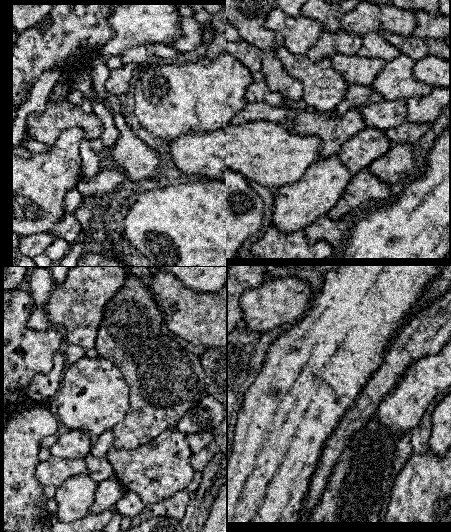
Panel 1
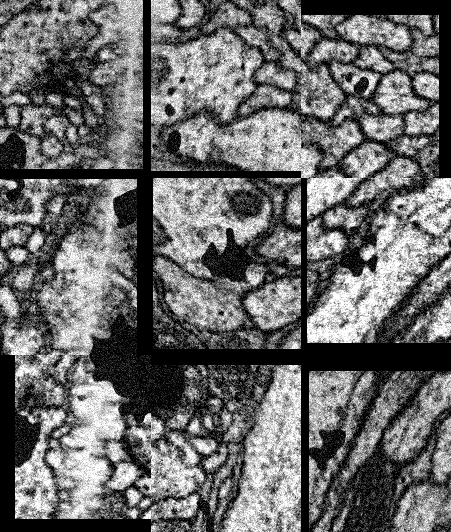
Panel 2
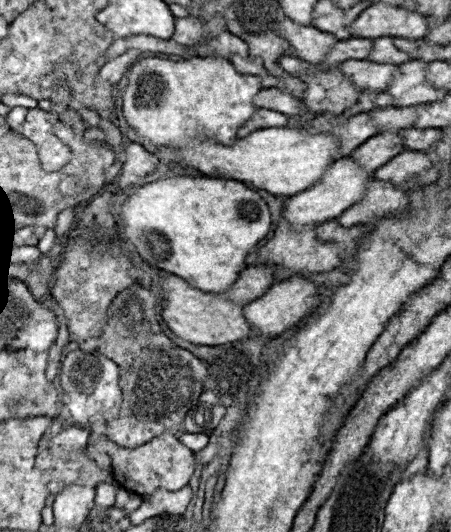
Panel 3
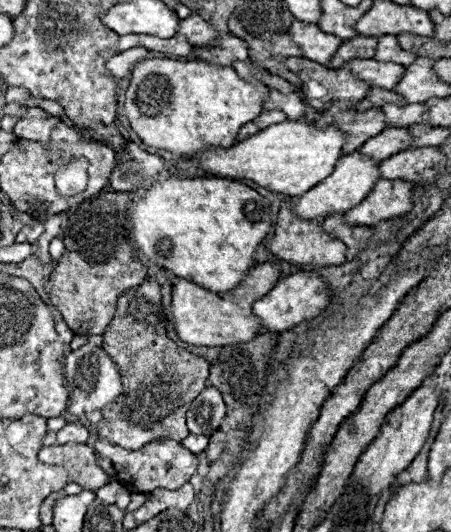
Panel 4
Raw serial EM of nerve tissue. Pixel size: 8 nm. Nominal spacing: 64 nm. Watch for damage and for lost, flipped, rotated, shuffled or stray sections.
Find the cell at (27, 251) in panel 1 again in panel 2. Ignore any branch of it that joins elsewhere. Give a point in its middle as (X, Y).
(11, 237)

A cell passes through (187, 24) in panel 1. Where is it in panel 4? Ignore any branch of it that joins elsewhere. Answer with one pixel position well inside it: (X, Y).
(199, 32)

